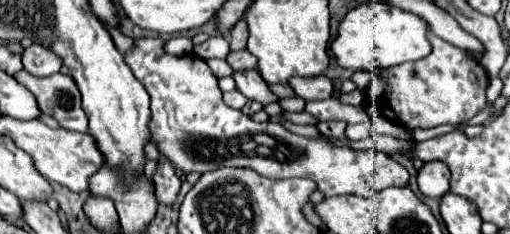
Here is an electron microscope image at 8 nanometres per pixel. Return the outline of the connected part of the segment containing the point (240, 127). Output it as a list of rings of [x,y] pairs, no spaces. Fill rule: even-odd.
[[[138,39],[134,43],[136,47],[126,53],[124,59],[136,79],[150,93],[152,141],[156,141],[160,153],[184,173],[214,171],[222,165],[250,167],[270,179],[314,179],[326,197],[376,197],[382,189],[408,185],[406,167],[382,151],[356,151],[350,147],[340,147],[328,137],[308,139],[288,131],[280,123],[256,123],[242,111],[228,107],[222,101],[218,77],[212,75],[206,61],[194,53],[182,57],[166,55],[162,51],[162,39]]]

